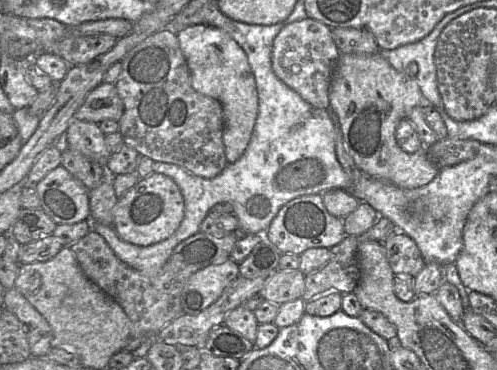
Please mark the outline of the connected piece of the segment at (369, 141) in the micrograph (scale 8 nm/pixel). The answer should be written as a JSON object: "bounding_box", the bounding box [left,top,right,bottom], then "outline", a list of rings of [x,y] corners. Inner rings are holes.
{"bounding_box":[329,51,439,189],"outline":[[[379,51],[371,55],[341,53],[332,73],[329,87],[330,108],[338,116],[344,145],[360,171],[371,178],[379,179],[404,189],[414,189],[431,182],[439,168],[427,157],[424,149],[407,153],[397,144],[395,131],[402,119],[407,119],[411,110],[426,100],[415,79],[398,72]]]}

